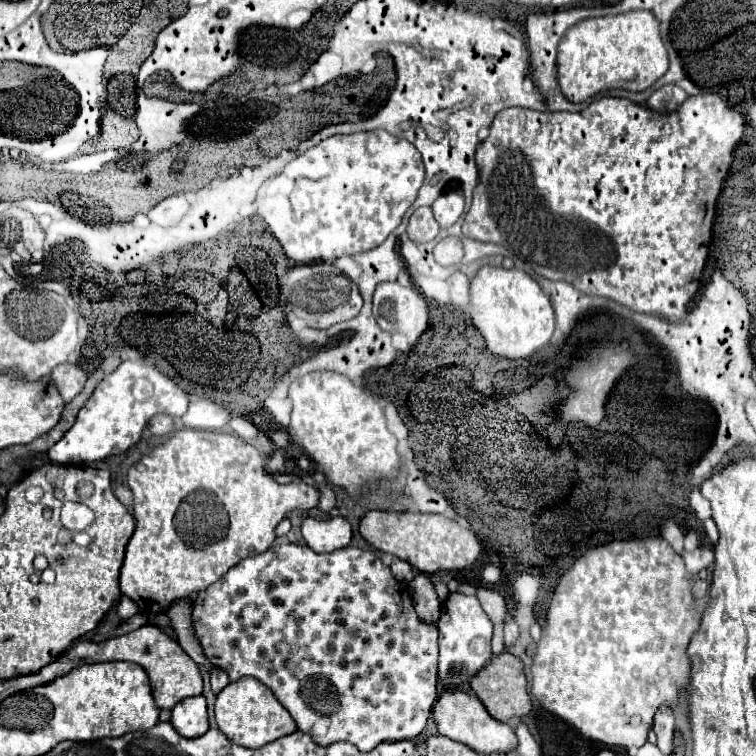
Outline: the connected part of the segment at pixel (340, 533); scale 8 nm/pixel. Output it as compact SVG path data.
M335 516L329 520L305 518L301 532L307 546L315 552L335 552L339 548L345 548L353 536L351 524L343 516Z

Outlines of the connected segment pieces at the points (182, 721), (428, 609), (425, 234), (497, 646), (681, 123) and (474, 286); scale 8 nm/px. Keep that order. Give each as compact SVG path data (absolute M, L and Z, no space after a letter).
M205 696L185 698L175 706L175 730L185 738L203 736L209 730Z
M417 574L409 584L409 592L413 598L415 610L419 612L419 618L435 624L441 616L441 602L435 594L435 588L433 588L433 582L429 580L429 576Z
M421 206L421 208L417 208L411 214L409 226L407 226L407 234L417 244L431 242L439 234L439 224L433 218L433 212L431 212L429 206Z
M484 587L477 589L477 598L495 626L491 646L493 646L493 654L499 654L503 650L503 624L505 624L505 616L509 614L507 602L498 591Z
M699 94L689 96L675 114L663 116L653 114L649 108L633 104L627 98L601 98L591 102L583 112L537 112L529 108L505 108L491 122L489 136L477 148L477 168L479 168L479 184L473 192L473 204L463 220L463 236L479 242L493 242L505 248L511 248L517 258L529 262L535 274L549 280L565 280L573 284L579 292L587 296L601 296L613 300L631 312L659 316L671 322L683 322L687 316L687 302L695 296L701 284L701 272L709 254L711 234L707 238L709 222L715 218L717 196L727 178L727 170L733 162L733 150L737 148L741 136L745 132L745 116L729 106L727 98L719 94Z
M483 266L477 272L477 276L471 280L471 320L485 338L487 348L503 358L529 358L531 354L549 344L555 330L555 314L549 296L543 296L539 284L519 268L505 270L505 268Z

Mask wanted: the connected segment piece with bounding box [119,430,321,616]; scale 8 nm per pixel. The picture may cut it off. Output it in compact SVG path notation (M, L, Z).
M179 430L173 438L169 438L165 444L157 446L155 450L151 450L147 456L143 456L135 466L129 468L127 474L129 480L129 488L133 492L133 516L135 516L135 532L127 544L127 552L125 552L125 562L121 568L121 594L129 596L131 600L135 600L141 608L143 614L161 614L165 612L173 602L183 600L183 598L191 598L197 592L203 592L209 584L213 584L215 580L219 580L231 566L239 564L239 560L243 560L249 554L249 546L255 548L257 552L267 550L273 540L275 540L275 528L277 524L287 516L287 512L291 510L311 510L319 504L321 492L315 486L309 484L301 484L301 482L293 482L293 484L279 484L275 482L273 474L265 472L265 462L259 456L257 448L245 440L241 440L239 436L233 434L223 434L223 432L203 432L203 430Z

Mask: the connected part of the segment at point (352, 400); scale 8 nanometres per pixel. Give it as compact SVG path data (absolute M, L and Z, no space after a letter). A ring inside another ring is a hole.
M311 372L299 380L295 380L289 388L289 398L293 400L293 414L289 424L289 434L297 440L305 452L321 466L331 484L343 486L353 498L365 496L363 484L373 478L393 478L399 470L399 454L397 454L397 438L389 432L383 408L367 396L361 388L353 386L351 380L337 372Z

